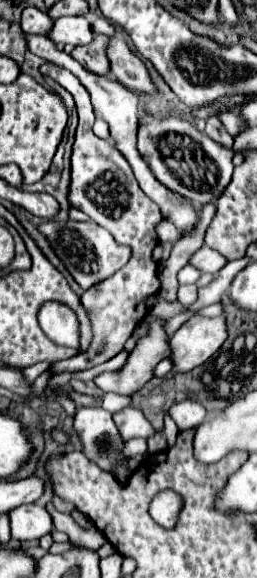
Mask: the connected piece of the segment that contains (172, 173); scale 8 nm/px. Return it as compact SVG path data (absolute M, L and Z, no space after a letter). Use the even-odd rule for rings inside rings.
M142 114L138 120L138 150L148 162L154 176L164 186L192 202L214 202L230 184L234 170L234 152L216 144L204 132L200 132L196 126L182 118Z

